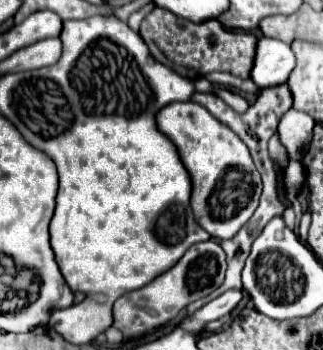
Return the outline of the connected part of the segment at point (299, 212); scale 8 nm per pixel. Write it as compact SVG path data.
M291 160L283 171L282 181L286 188L286 198L291 203L296 214L297 223L299 223L303 215L303 209L293 191L293 187L305 181L305 169L303 169L302 163L300 161Z

